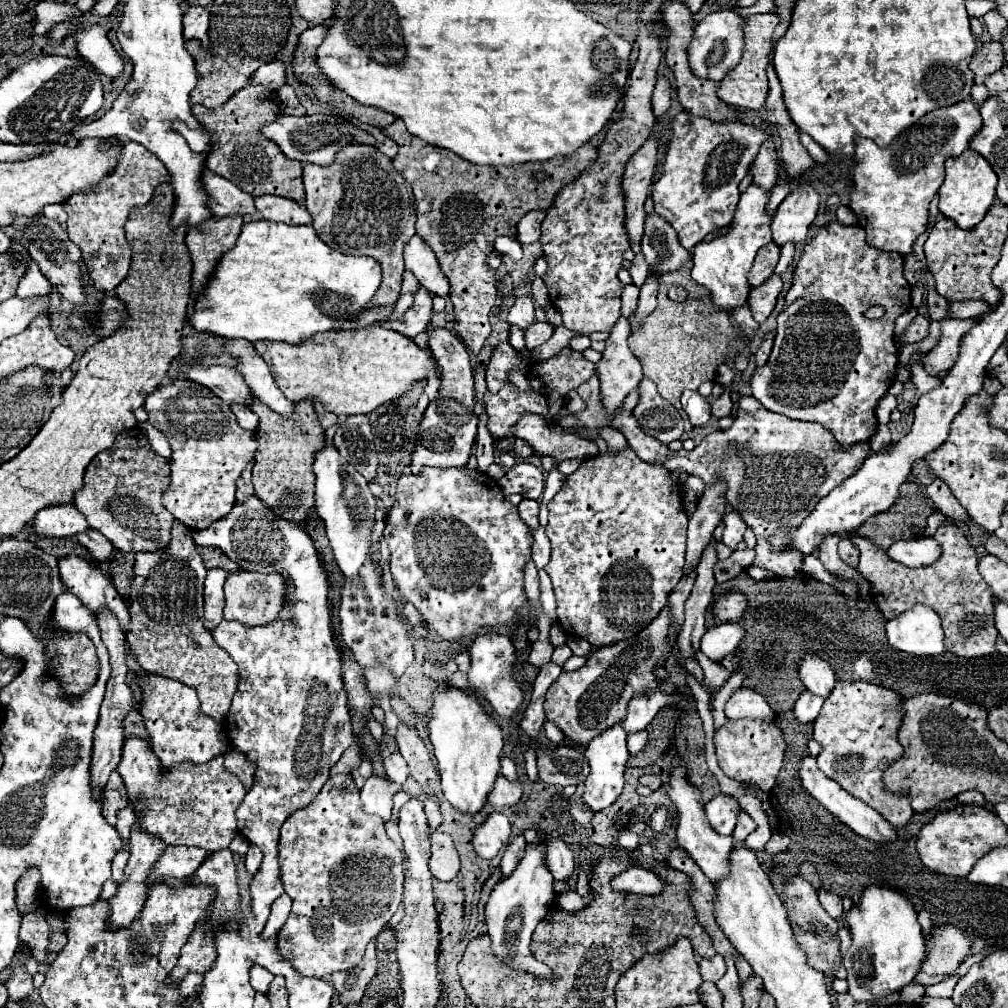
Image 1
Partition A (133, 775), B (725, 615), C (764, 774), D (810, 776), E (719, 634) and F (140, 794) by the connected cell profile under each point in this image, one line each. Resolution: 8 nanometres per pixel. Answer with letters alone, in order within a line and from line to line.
A F
B
C
D
E

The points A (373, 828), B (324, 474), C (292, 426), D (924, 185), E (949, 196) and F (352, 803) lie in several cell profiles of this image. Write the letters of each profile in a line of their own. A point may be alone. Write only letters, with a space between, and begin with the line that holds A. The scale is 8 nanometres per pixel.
A F
B
C
D
E

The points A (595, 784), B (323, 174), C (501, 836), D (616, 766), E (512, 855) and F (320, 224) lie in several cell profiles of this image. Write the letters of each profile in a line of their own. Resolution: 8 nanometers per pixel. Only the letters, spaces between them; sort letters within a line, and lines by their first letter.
A D
B F
C
E

